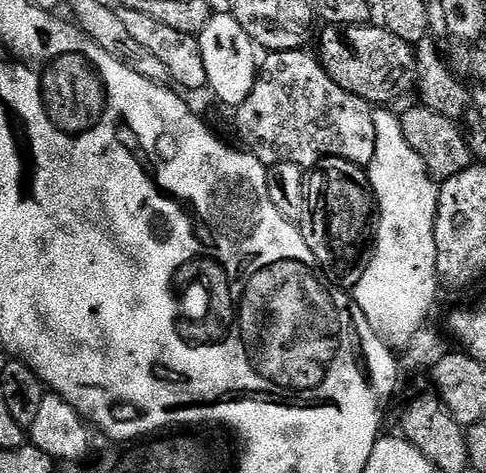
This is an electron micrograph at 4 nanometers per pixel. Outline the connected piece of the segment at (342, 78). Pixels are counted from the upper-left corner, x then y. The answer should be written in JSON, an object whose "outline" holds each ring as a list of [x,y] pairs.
{"outline":[[[380,24],[325,25],[323,29],[318,57],[334,84],[346,88],[346,92],[369,104],[390,104],[396,97],[413,89],[416,81],[416,52],[406,40],[400,40]]]}

